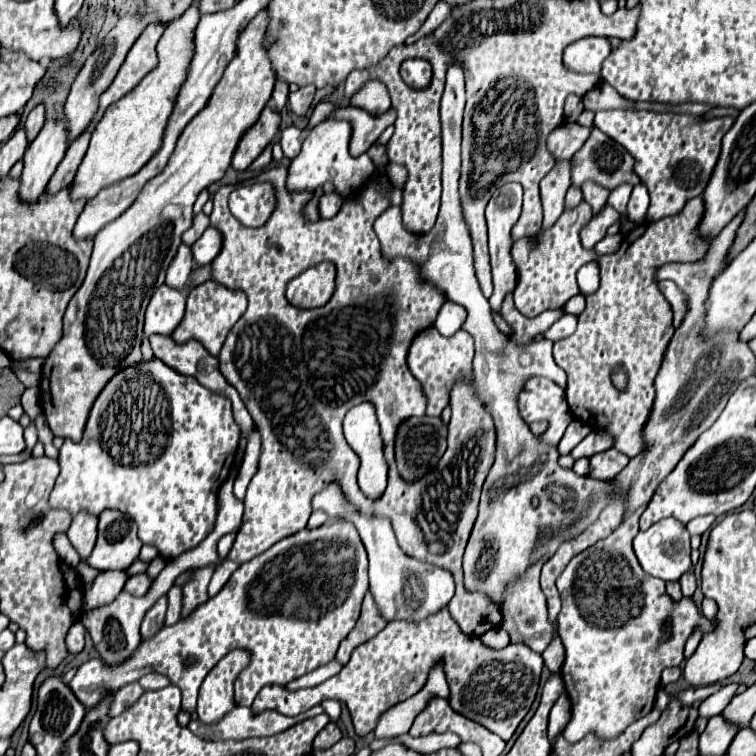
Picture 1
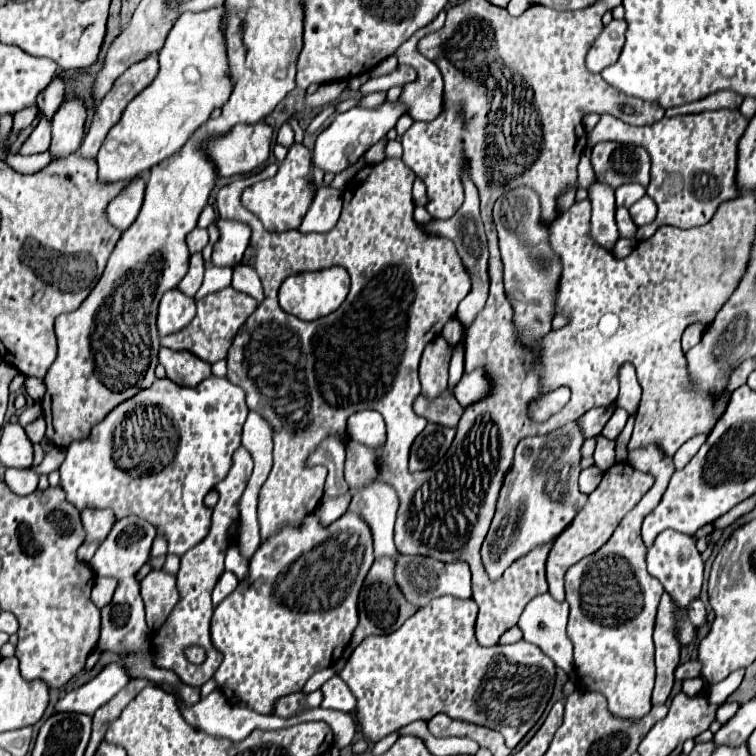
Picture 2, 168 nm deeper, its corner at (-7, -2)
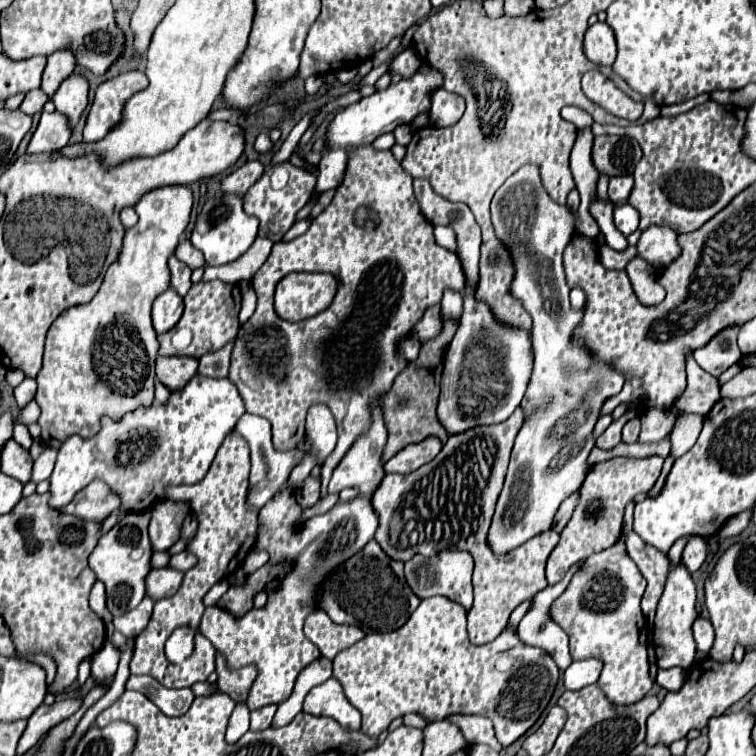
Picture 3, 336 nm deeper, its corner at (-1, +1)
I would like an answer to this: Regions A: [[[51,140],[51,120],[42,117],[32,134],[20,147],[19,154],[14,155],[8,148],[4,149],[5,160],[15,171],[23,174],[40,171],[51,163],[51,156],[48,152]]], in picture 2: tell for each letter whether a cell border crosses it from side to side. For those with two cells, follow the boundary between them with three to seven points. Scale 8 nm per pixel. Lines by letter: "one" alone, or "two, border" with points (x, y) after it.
A: two, border (47, 151), (34, 155), (18, 155)

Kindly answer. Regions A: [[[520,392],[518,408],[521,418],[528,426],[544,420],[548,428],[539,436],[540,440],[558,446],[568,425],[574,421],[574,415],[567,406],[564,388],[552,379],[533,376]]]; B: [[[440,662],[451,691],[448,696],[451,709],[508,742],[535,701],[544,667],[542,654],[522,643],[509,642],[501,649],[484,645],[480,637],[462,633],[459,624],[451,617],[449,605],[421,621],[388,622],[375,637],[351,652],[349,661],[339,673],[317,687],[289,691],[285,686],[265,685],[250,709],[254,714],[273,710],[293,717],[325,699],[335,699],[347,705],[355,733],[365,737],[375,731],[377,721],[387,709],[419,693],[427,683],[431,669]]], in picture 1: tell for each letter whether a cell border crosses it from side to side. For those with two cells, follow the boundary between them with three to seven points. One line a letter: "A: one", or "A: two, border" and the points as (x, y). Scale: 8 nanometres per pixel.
A: one
B: one

